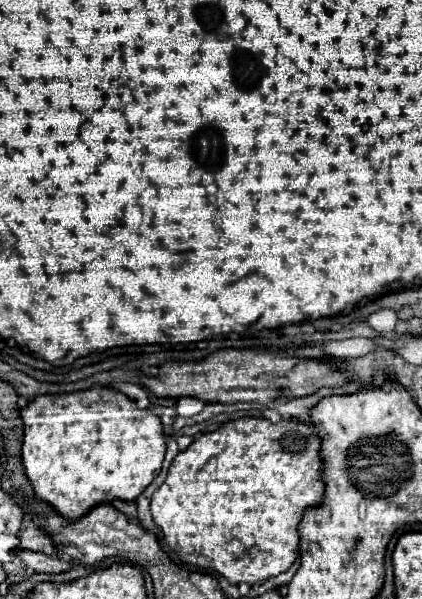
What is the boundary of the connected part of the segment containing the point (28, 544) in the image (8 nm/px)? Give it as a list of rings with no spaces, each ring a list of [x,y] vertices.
[[[25,519],[21,523],[21,529],[19,529],[19,539],[21,539],[21,549],[29,549],[29,551],[41,551],[49,557],[55,555],[55,545],[53,541],[47,537],[47,533],[43,533],[33,521]]]

